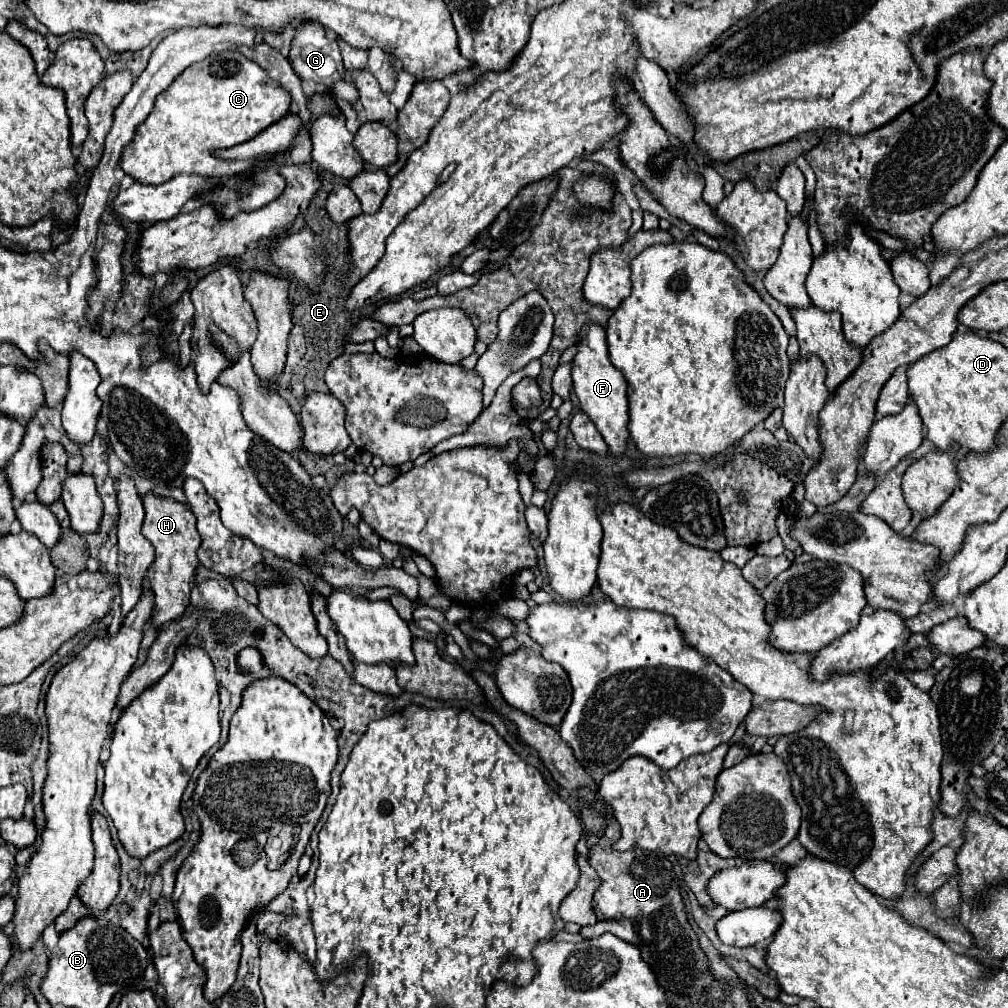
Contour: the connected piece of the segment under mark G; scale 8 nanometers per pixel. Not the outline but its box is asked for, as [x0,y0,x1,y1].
[289,20,357,104]

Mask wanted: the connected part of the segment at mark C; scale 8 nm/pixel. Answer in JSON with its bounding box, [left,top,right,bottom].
[121,52,289,184]

